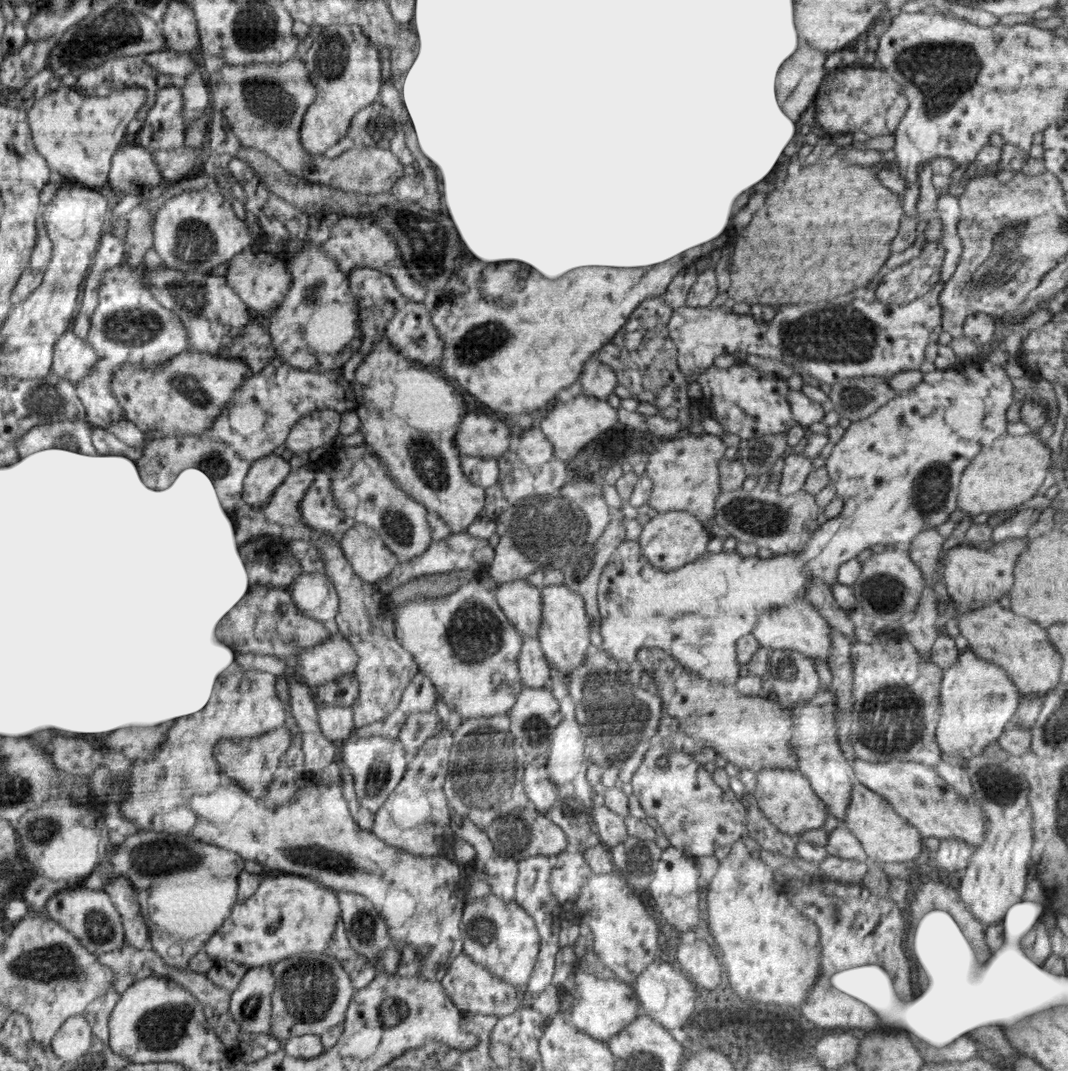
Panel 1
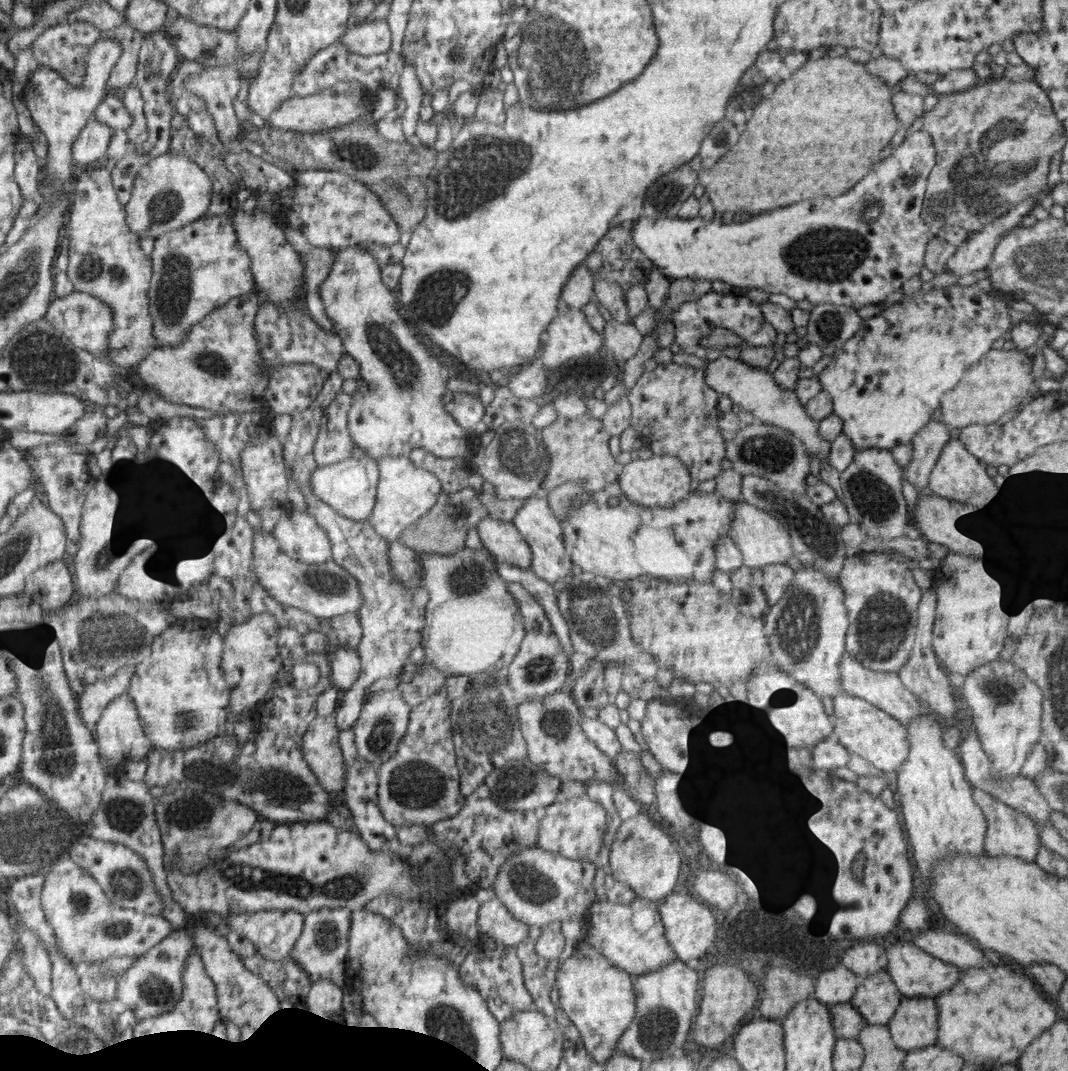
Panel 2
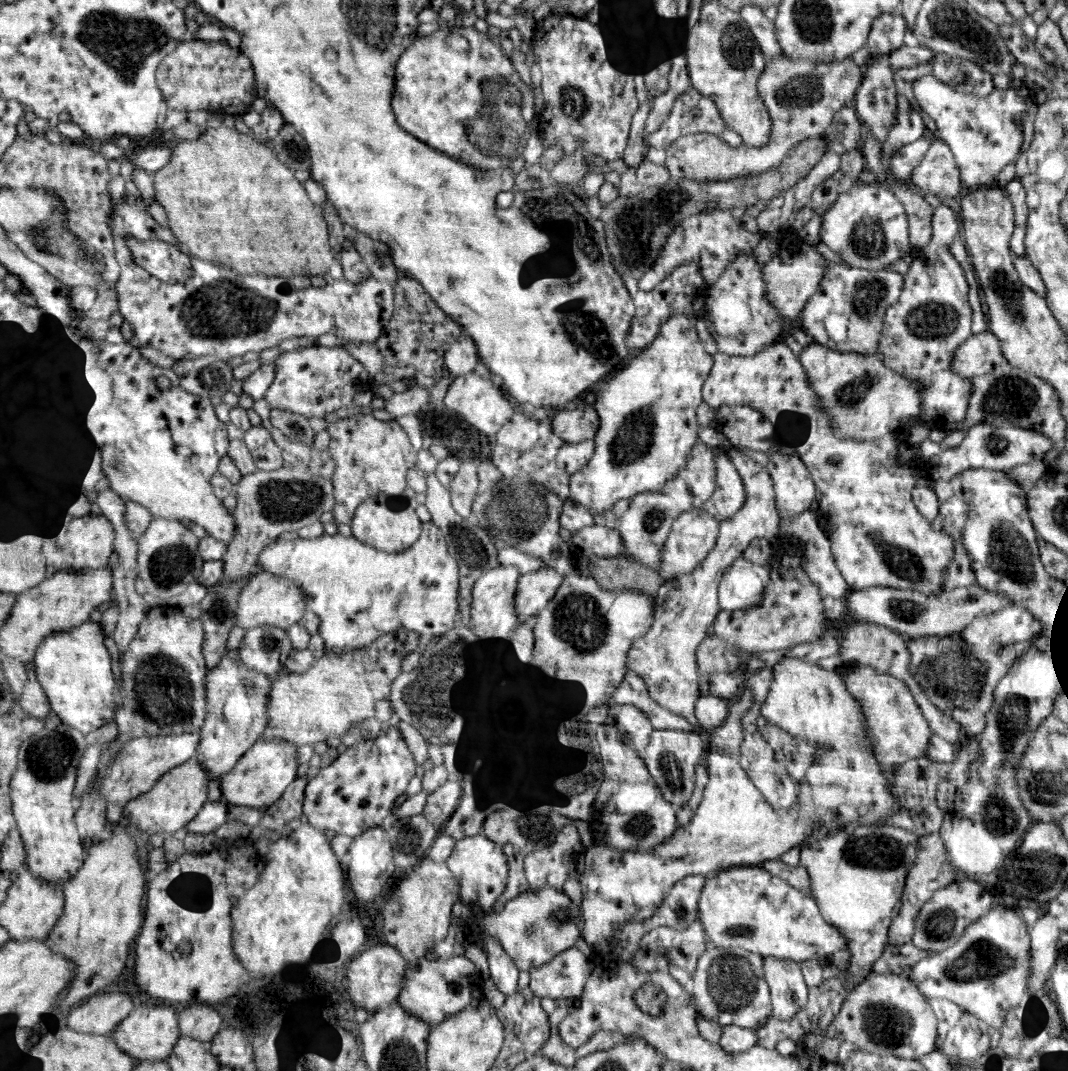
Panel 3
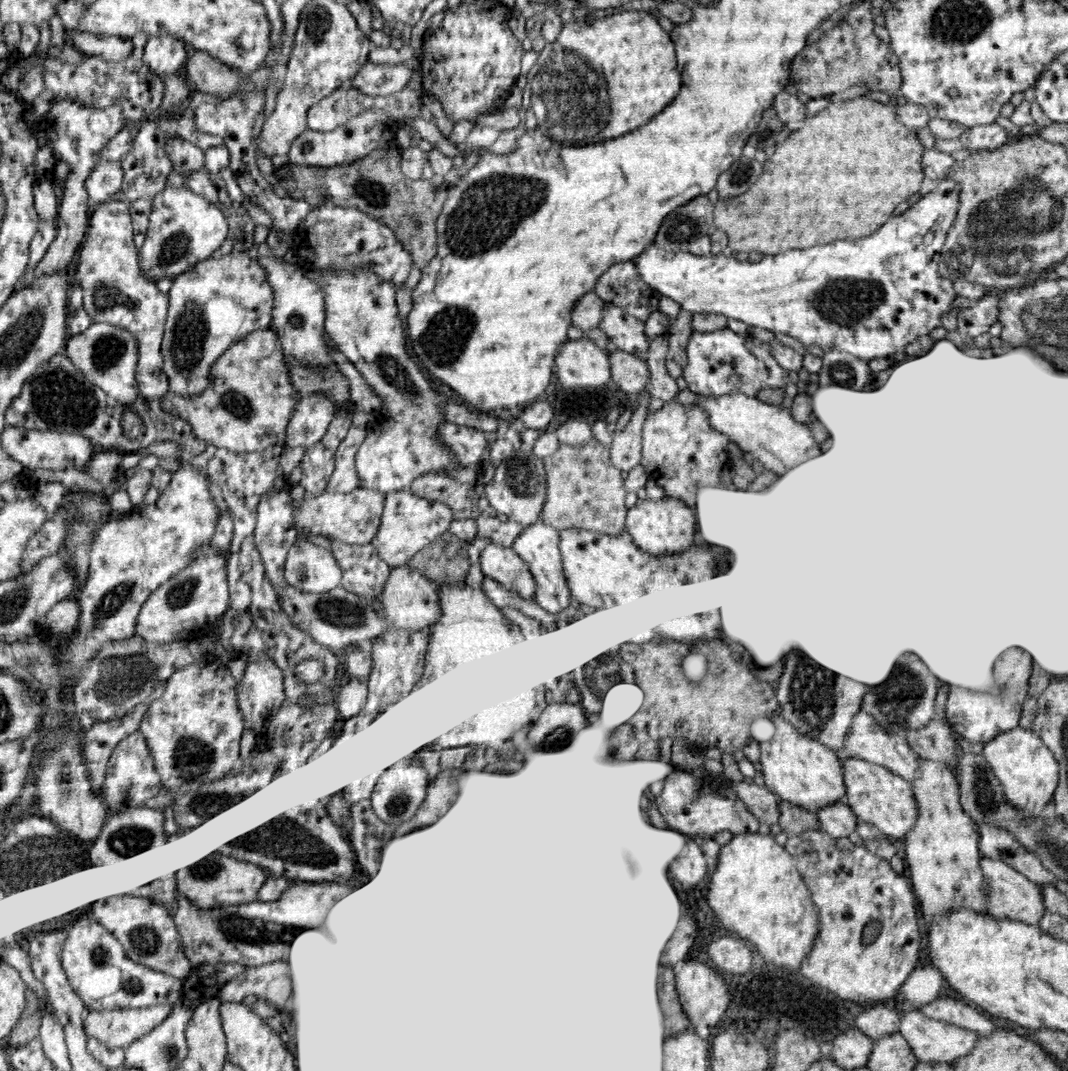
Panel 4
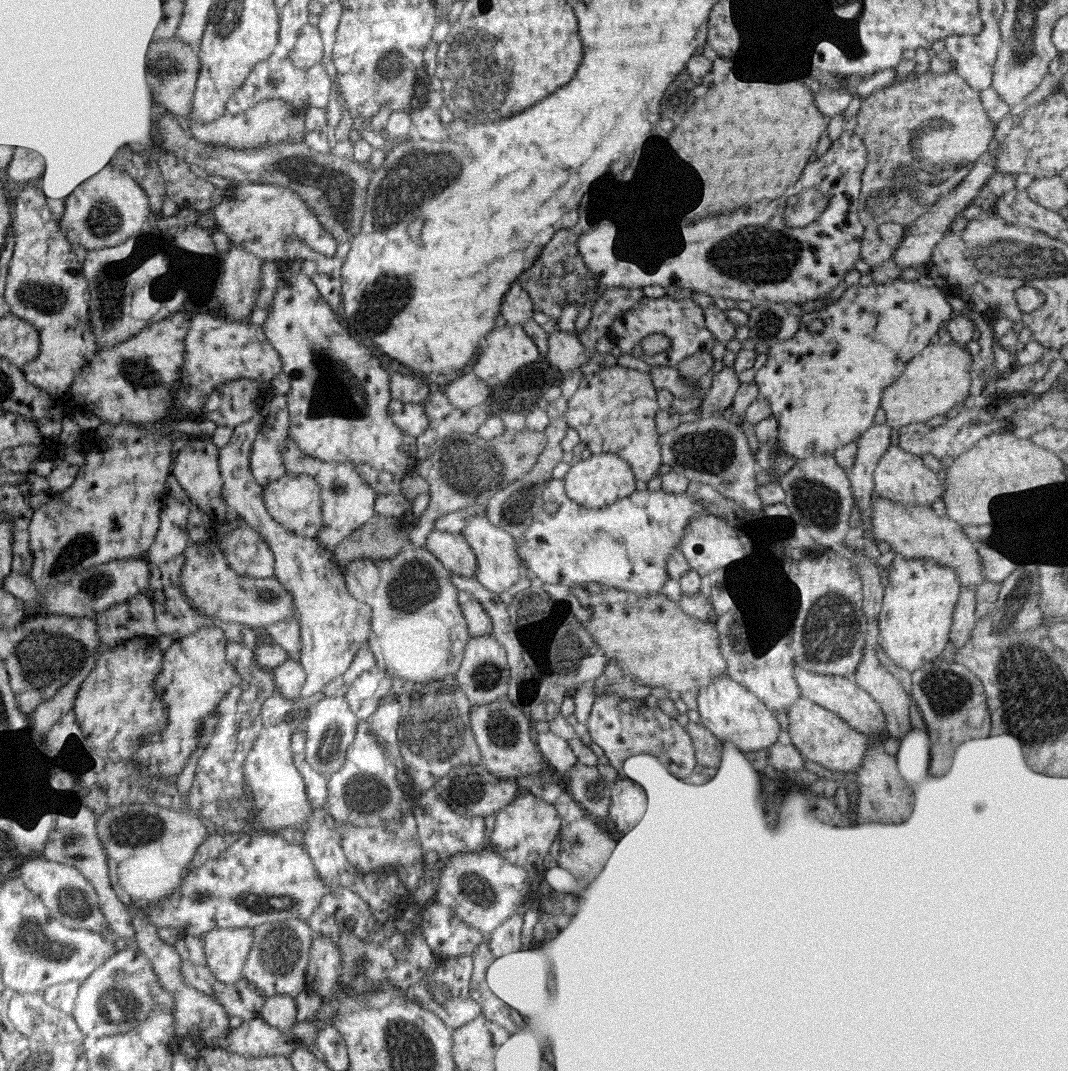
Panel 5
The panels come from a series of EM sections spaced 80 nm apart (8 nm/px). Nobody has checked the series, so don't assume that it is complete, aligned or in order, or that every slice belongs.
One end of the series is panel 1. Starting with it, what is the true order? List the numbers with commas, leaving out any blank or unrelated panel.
1, 3, 5, 2, 4

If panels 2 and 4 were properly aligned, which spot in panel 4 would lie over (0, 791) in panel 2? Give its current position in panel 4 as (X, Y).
(6, 821)

